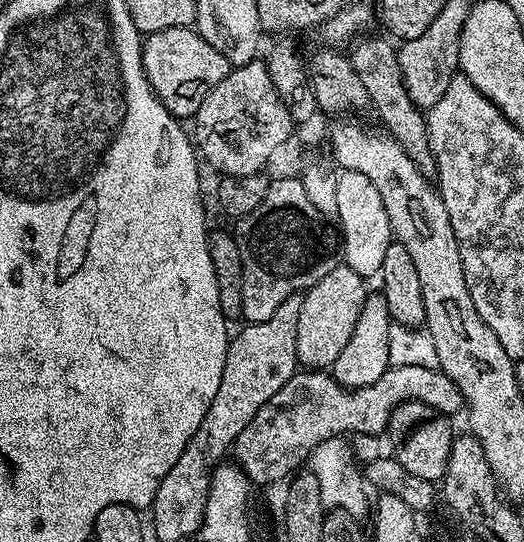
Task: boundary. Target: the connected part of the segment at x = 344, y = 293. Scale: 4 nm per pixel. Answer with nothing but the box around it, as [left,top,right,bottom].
[296,264,368,367]

